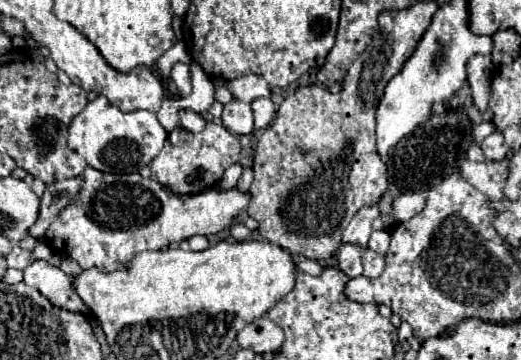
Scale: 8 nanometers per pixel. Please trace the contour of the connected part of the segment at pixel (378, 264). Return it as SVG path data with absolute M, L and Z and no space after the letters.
M367 249L363 253L363 275L365 277L379 277L385 269L385 257Z

